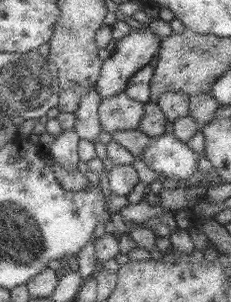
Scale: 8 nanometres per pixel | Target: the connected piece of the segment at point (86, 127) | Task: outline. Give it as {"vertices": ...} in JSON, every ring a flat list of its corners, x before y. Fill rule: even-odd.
{"vertices":[[95,87,87,90,87,92,81,96,79,107,74,111,76,117,74,128,77,130,80,139,91,143,99,141,99,134,102,131,102,127,98,109,102,100,101,94,97,93]]}

